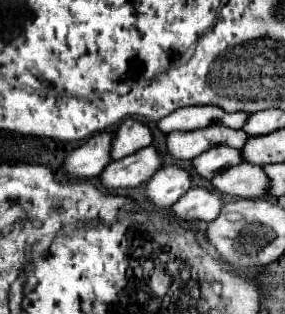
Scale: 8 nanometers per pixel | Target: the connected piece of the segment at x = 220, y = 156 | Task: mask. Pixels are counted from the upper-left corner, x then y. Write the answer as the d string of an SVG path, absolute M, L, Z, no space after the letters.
M223 145L213 147L191 161L193 169L203 179L211 179L211 175L217 175L219 171L223 171L227 167L233 167L235 163L243 163L239 151L235 151L231 147L223 147Z

